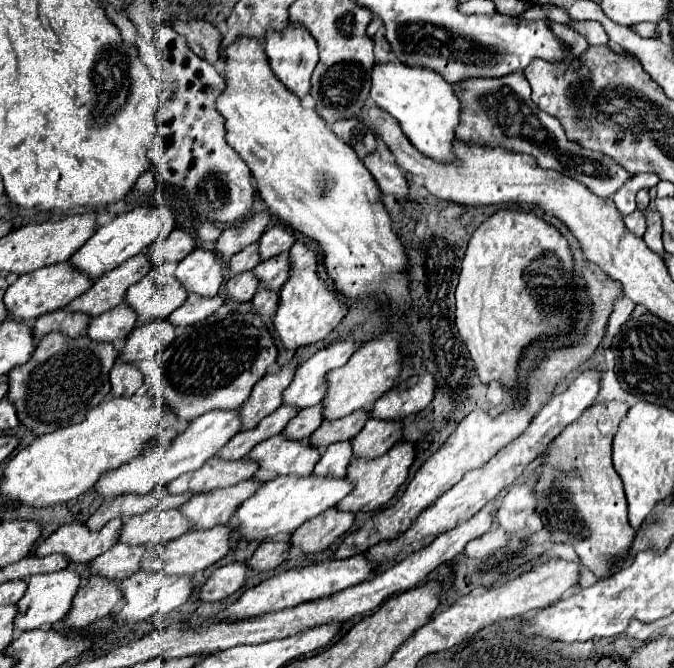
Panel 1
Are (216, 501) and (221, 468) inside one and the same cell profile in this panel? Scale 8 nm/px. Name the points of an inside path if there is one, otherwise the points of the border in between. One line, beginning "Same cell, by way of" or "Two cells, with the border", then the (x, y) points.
Two cells, with the border (193, 494), (202, 494), (218, 490), (219, 488), (231, 487), (253, 478)

